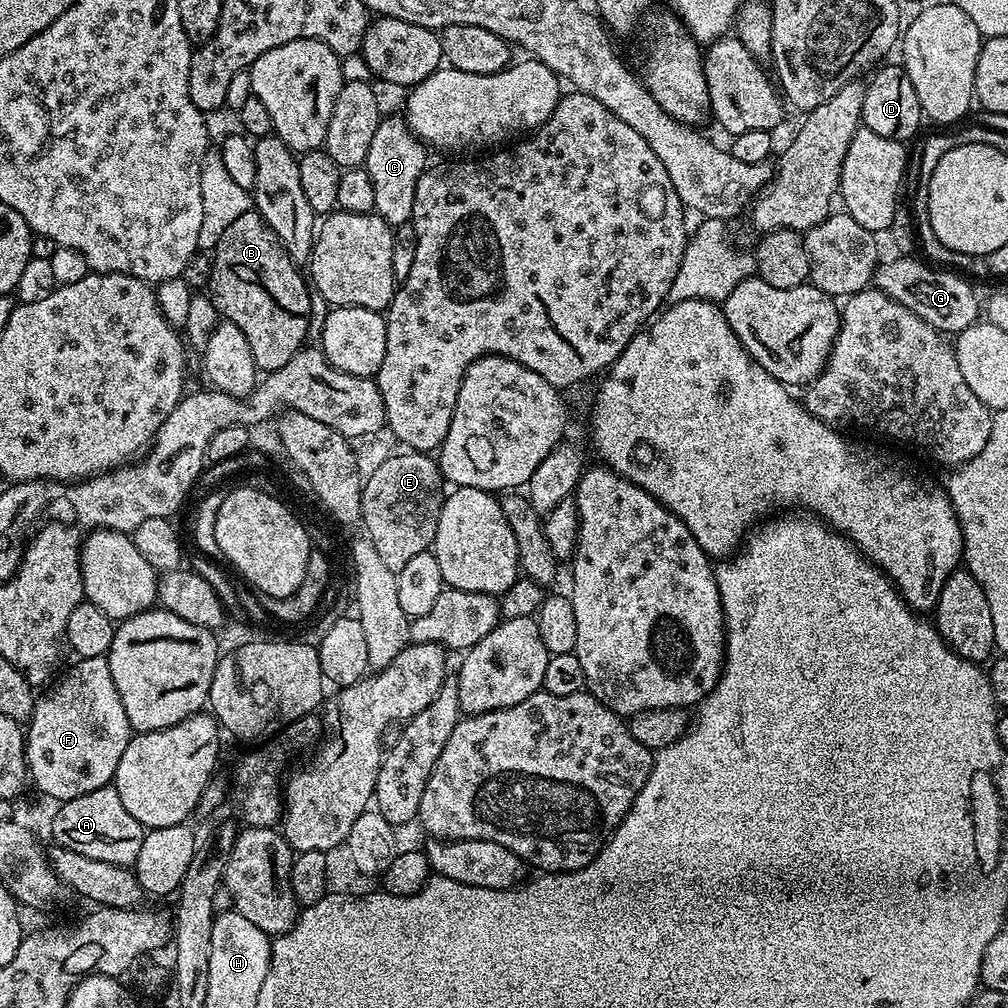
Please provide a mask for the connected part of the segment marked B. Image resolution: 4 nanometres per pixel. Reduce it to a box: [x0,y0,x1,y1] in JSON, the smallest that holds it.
[207,210,311,374]

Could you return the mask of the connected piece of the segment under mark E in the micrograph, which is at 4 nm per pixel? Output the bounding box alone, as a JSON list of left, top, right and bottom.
[359,450,446,572]

